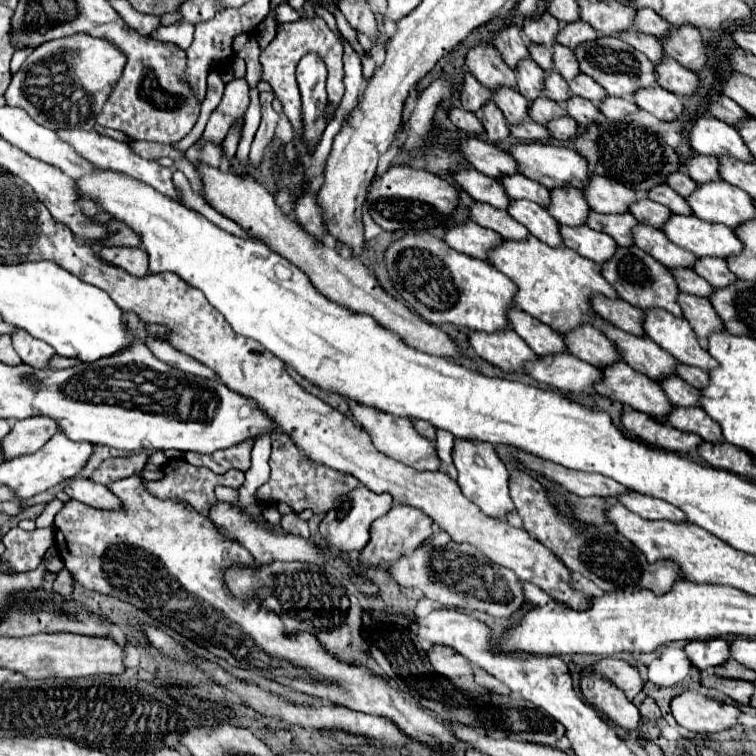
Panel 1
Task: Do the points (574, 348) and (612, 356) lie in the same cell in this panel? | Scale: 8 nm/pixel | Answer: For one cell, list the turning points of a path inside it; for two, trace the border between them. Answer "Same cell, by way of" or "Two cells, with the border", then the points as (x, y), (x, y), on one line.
Same cell, by way of (595, 349)

